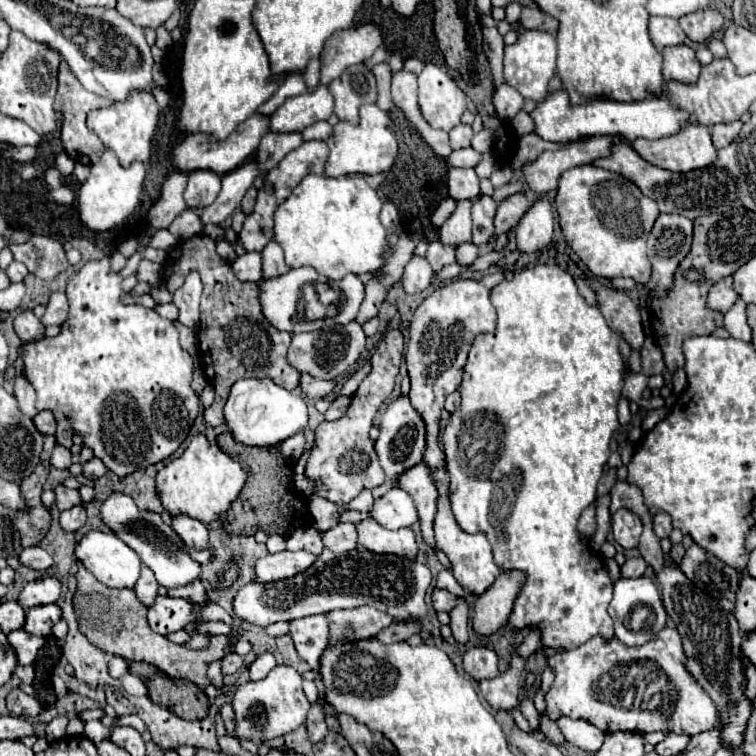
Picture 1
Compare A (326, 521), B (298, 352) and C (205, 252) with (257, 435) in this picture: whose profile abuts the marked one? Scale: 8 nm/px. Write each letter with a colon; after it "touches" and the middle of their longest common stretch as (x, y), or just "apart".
A: apart
B: apart
C: touches (252, 377)

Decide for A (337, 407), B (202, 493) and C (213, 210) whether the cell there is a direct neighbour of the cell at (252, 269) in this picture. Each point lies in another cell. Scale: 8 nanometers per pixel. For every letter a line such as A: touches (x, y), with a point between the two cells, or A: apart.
A: apart
B: apart
C: apart

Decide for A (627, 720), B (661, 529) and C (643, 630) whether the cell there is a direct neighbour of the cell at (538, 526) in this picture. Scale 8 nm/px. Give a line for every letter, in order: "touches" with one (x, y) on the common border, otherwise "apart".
A: touches (589, 639)
B: apart
C: touches (607, 609)

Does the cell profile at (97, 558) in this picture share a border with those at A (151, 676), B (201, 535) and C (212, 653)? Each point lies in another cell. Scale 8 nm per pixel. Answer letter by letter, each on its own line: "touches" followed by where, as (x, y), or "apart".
A: apart
B: apart
C: touches (101, 581)

